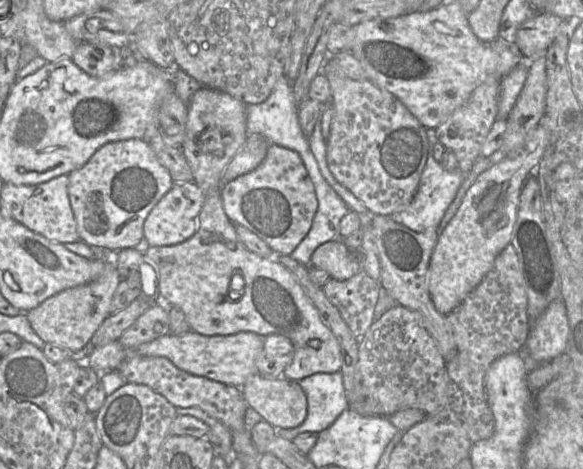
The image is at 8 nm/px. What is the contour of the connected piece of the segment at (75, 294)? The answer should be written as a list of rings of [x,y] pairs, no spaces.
[[[113,254],[113,258],[104,258],[103,260],[104,260],[104,263],[105,263],[104,270],[101,273],[101,275],[98,278],[96,278],[95,280],[90,281],[90,282],[83,284],[83,285],[79,285],[79,286],[76,286],[76,287],[65,289],[65,290],[47,298],[40,305],[31,309],[30,311],[21,312],[21,313],[26,313],[26,316],[27,316],[29,322],[30,322],[31,327],[33,328],[33,330],[36,332],[36,334],[45,343],[52,343],[56,346],[68,349],[71,352],[80,351],[83,347],[85,347],[90,342],[90,340],[91,340],[92,336],[94,335],[94,333],[96,332],[96,330],[99,328],[99,326],[102,324],[102,322],[110,315],[110,305],[111,305],[111,302],[112,302],[112,298],[113,298],[114,292],[115,292],[115,290],[116,290],[116,288],[117,288],[117,286],[120,283],[122,278],[120,277],[119,272],[118,272],[118,270],[115,266],[114,254]]]

